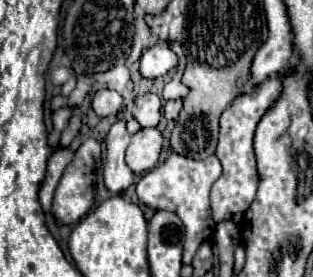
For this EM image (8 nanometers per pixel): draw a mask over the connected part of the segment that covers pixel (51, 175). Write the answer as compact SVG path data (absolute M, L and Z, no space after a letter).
M61 149L61 151L53 153L51 159L49 159L47 163L45 181L43 181L43 185L41 185L41 193L39 193L39 202L45 213L51 213L55 189L57 189L57 185L59 185L59 179L61 179L63 169L69 165L71 159L73 159L73 151Z

